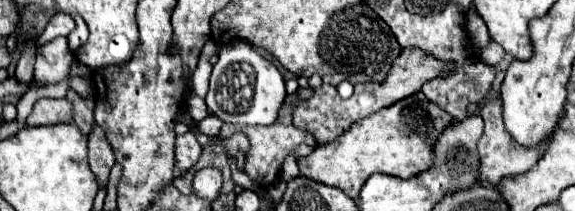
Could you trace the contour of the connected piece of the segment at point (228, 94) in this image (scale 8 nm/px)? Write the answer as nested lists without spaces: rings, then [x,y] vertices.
[[[234,41],[220,49],[220,59],[210,73],[210,89],[206,105],[212,115],[232,125],[270,125],[278,117],[278,111],[286,97],[286,87],[280,71],[264,57],[260,57],[252,45]]]

